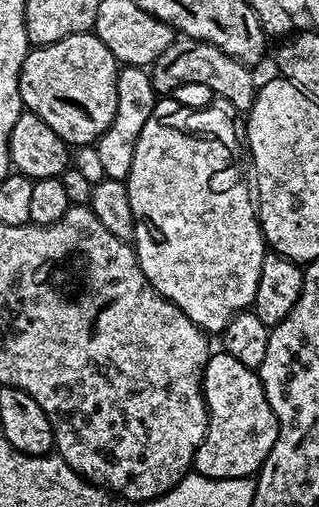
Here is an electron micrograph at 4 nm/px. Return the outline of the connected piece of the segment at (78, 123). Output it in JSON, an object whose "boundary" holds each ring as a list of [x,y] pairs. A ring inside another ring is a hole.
{"boundary":[[[93,33],[70,35],[44,47],[32,46],[19,74],[24,108],[41,117],[64,143],[76,148],[94,144],[113,125],[117,113],[119,68],[113,53]]]}

